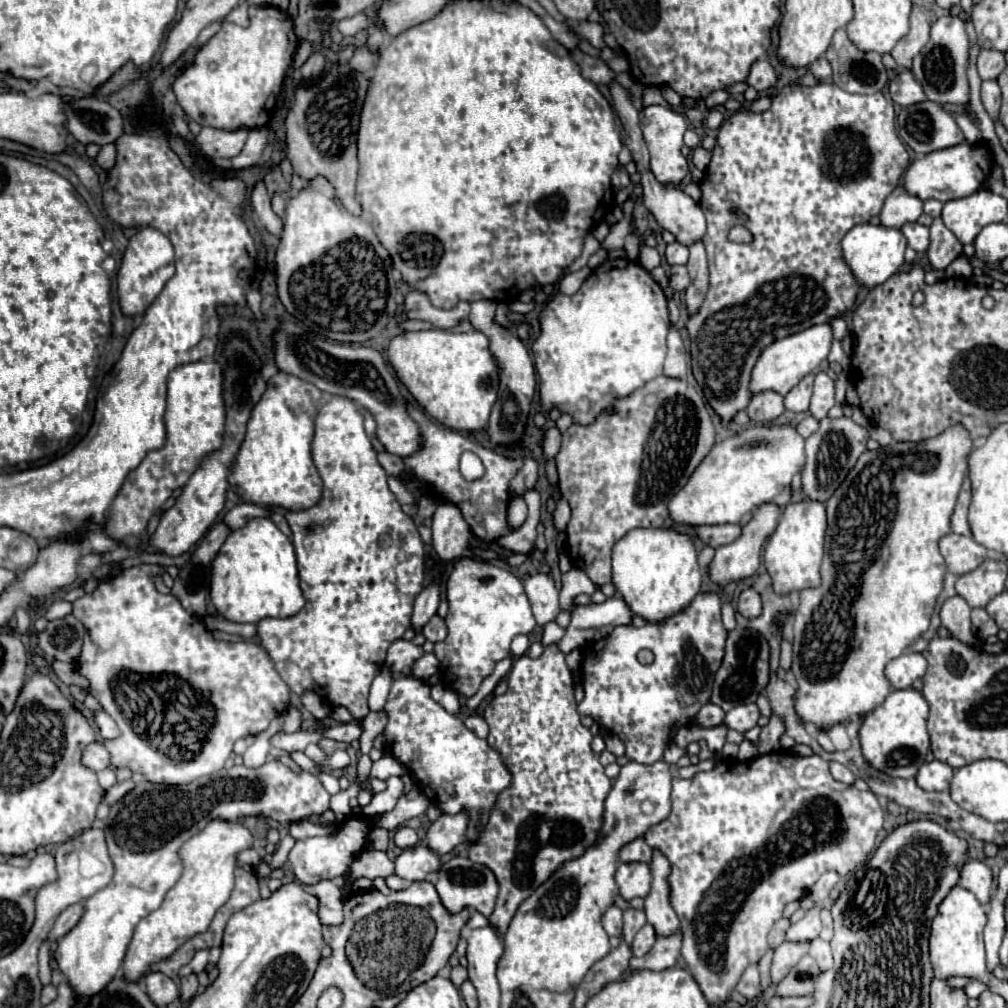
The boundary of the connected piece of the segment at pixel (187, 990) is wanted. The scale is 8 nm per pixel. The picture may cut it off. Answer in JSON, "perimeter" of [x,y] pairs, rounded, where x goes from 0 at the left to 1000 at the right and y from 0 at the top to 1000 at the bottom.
{"perimeter":[[[193,965],[182,969],[182,971],[180,971],[180,989],[182,989],[184,993],[188,993],[188,991],[195,985],[195,979],[197,979],[197,973],[195,973],[195,967],[193,967]]]}

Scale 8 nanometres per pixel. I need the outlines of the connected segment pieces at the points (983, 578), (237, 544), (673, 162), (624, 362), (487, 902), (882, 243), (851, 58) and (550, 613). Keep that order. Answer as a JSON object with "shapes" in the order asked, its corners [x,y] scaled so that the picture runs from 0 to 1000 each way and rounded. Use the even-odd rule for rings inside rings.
{"shapes":[[[[979,555],[975,561],[971,561],[971,564],[953,570],[947,578],[947,584],[963,602],[977,602],[997,584],[997,574],[999,559]]],[[[263,513],[249,515],[243,523],[231,527],[209,559],[207,592],[215,608],[231,618],[257,618],[265,612],[293,610],[303,600],[303,592],[297,584],[289,535]]],[[[646,104],[636,108],[634,112],[636,116],[636,128],[638,128],[638,136],[640,142],[644,146],[644,154],[646,154],[646,162],[644,168],[650,174],[650,178],[658,184],[672,184],[678,180],[678,176],[684,172],[684,164],[682,158],[676,152],[678,146],[678,132],[682,130],[682,118],[676,110],[670,110],[668,106],[656,106],[656,104]]],[[[602,257],[580,277],[570,293],[551,291],[537,311],[537,332],[529,340],[529,354],[535,370],[539,404],[543,408],[553,404],[559,410],[566,410],[574,422],[588,420],[588,416],[598,406],[604,406],[610,396],[626,392],[630,386],[658,370],[662,330],[662,297],[644,269],[628,259]]],[[[447,850],[443,852],[438,862],[436,862],[436,874],[432,876],[434,886],[439,894],[439,898],[447,904],[453,906],[459,900],[469,900],[473,904],[477,904],[481,910],[485,910],[491,902],[491,892],[495,886],[495,878],[491,874],[491,866],[487,866],[487,862],[483,862],[481,858],[469,856],[463,850]]],[[[854,221],[848,223],[834,239],[836,245],[836,255],[840,263],[844,265],[846,273],[850,279],[862,287],[868,283],[878,281],[894,263],[896,263],[896,251],[900,245],[900,237],[896,235],[894,227],[882,227],[876,223],[864,223],[864,221]]],[[[838,29],[828,31],[826,41],[824,41],[818,57],[826,66],[826,82],[832,84],[840,92],[870,92],[870,90],[876,90],[878,84],[882,82],[880,68],[874,63],[874,55],[872,53],[856,53],[856,51],[852,51],[840,39]]],[[[533,568],[529,572],[523,572],[519,576],[519,582],[527,596],[533,620],[539,622],[545,616],[551,616],[557,602],[555,602],[555,586],[551,584],[549,574],[545,570]]]]}

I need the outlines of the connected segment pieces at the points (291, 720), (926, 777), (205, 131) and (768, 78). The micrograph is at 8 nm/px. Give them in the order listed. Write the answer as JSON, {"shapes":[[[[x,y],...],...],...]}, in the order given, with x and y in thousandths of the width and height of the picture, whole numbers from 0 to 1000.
{"shapes":[[[[287,701],[285,703],[285,707],[281,707],[281,711],[283,711],[283,717],[281,717],[281,725],[285,725],[285,727],[293,727],[295,723],[297,723],[297,719],[299,719],[299,705],[295,703],[295,701]]],[[[924,755],[914,759],[910,767],[910,779],[916,781],[918,785],[938,785],[943,779],[945,763],[939,757],[934,755]]],[[[201,126],[199,132],[193,136],[193,142],[207,156],[229,158],[241,148],[245,132],[247,132],[247,128],[219,130],[219,128],[211,128],[211,126]]],[[[753,59],[751,63],[747,63],[745,66],[745,72],[743,72],[743,78],[741,78],[741,84],[749,86],[751,90],[761,90],[763,86],[767,86],[771,82],[773,74],[771,70],[757,59]]]]}

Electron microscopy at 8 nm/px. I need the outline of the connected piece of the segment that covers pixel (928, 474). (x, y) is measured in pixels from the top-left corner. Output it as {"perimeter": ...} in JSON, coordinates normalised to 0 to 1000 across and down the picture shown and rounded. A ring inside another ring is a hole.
{"perimeter":[[[951,420],[943,422],[943,426],[938,426],[932,434],[926,434],[920,438],[912,438],[912,439],[904,439],[904,438],[896,438],[896,439],[890,438],[888,439],[886,438],[884,441],[872,443],[870,447],[858,447],[852,453],[850,461],[842,467],[840,477],[836,477],[832,481],[832,485],[826,489],[826,493],[818,499],[822,525],[820,525],[820,533],[818,533],[818,553],[816,553],[816,561],[814,561],[816,578],[811,584],[797,584],[795,586],[795,598],[793,598],[793,604],[789,606],[789,618],[787,618],[789,634],[787,634],[785,668],[789,670],[789,676],[791,676],[791,686],[787,689],[787,695],[789,695],[789,707],[797,717],[807,717],[811,723],[822,725],[830,717],[840,717],[846,711],[860,709],[870,699],[874,699],[878,695],[878,691],[884,688],[884,678],[878,672],[878,660],[886,652],[892,652],[896,646],[900,646],[922,624],[924,608],[930,600],[930,590],[936,584],[938,557],[930,545],[930,537],[943,527],[941,515],[943,515],[953,479],[959,473],[959,453],[963,447],[965,447],[965,436],[959,430],[959,426]],[[840,561],[856,561],[856,563],[854,563],[854,566],[850,566],[848,563],[840,563]]]}

